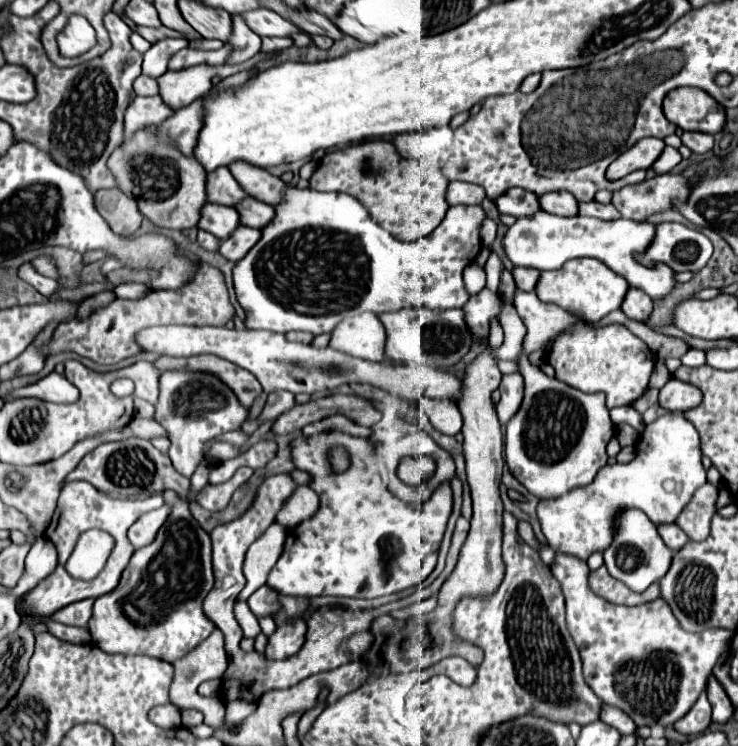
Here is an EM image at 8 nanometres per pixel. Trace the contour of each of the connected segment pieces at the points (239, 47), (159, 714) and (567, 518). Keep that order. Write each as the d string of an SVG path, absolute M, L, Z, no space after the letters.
M238 15L232 17L232 35L230 35L228 43L232 45L232 51L226 59L226 65L244 63L260 51L260 37L254 35L254 31L250 31Z
M168 703L168 705L158 705L154 709L150 709L148 713L150 721L162 729L178 729L182 723L180 723L180 711Z
M666 413L666 415L658 417L652 425L646 425L646 431L638 439L636 447L638 447L638 453L628 465L618 465L618 463L606 465L606 467L602 467L602 471L598 471L594 483L590 483L586 487L570 489L568 493L564 493L558 499L548 499L548 501L538 503L538 509L536 509L538 521L540 521L540 527L542 527L542 533L548 541L548 545L552 547L554 553L572 555L582 561L586 561L594 551L604 553L614 539L614 519L616 519L618 511L640 509L648 515L648 519L656 527L674 523L676 517L680 515L680 511L686 507L690 495L694 495L694 491L698 487L702 487L702 483L706 483L706 469L700 463L698 431L694 431L692 423L688 423L682 413Z

